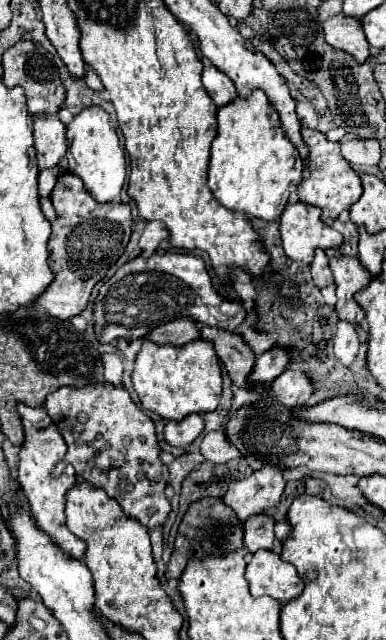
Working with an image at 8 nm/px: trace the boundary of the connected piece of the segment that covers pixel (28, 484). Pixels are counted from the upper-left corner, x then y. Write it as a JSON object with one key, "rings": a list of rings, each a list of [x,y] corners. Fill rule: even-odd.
{"rings":[[[18,402],[18,414],[22,418],[24,424],[24,442],[20,448],[20,462],[18,462],[18,482],[20,488],[26,496],[26,500],[30,502],[30,510],[32,516],[36,518],[36,526],[46,532],[66,554],[74,556],[74,558],[82,558],[84,550],[86,550],[86,542],[82,542],[78,536],[74,536],[66,524],[64,524],[64,496],[70,490],[70,486],[74,486],[76,482],[76,472],[70,464],[64,466],[60,476],[52,476],[52,470],[56,468],[56,464],[62,462],[64,454],[66,454],[66,442],[62,438],[62,434],[58,434],[58,426],[54,426],[54,422],[50,420],[50,416],[46,414],[44,406],[32,408],[26,404]]]}

